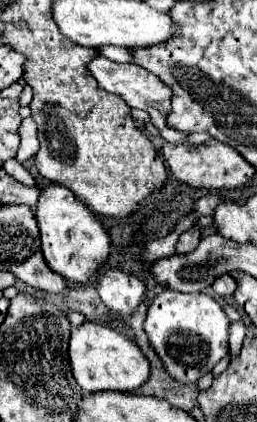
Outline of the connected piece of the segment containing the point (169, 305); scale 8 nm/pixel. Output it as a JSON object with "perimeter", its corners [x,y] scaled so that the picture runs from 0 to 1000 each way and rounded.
{"perimeter":[[[634,690],[595,709],[564,756],[564,789],[634,874],[696,908],[759,908],[805,889],[891,827],[891,751],[860,723],[798,694],[689,694]]]}

